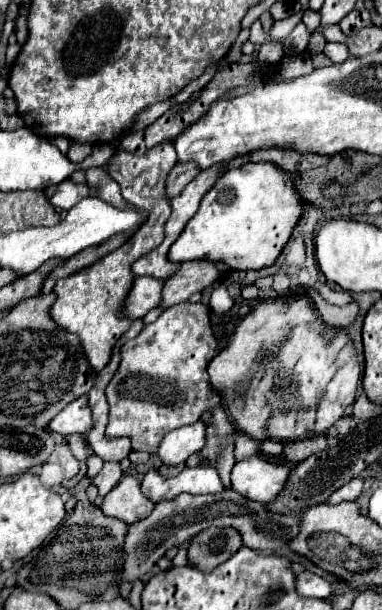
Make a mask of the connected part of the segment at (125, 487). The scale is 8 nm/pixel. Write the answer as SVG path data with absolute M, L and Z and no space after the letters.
M125 475L121 483L117 483L103 499L103 513L117 517L125 523L137 523L145 519L153 509L155 503L147 499L141 491L141 485L137 483L135 477Z

